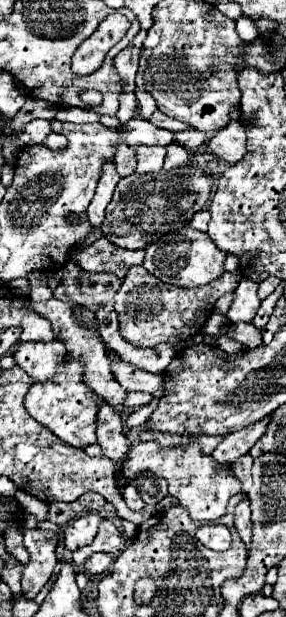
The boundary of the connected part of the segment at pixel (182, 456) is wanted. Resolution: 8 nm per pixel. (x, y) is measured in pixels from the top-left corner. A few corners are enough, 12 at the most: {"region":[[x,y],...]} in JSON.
{"region":[[137,443],[121,463],[133,481],[151,471],[193,521],[225,515],[241,491],[229,465],[191,443]]}

